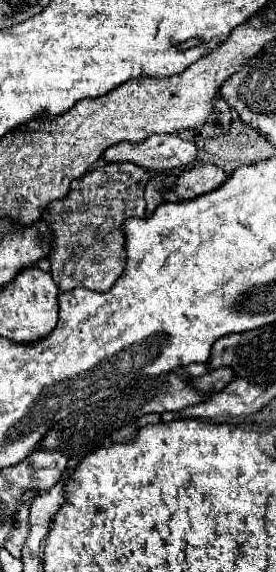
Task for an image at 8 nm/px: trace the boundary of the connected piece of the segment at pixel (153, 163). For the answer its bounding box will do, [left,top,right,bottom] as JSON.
[103,135,197,169]

